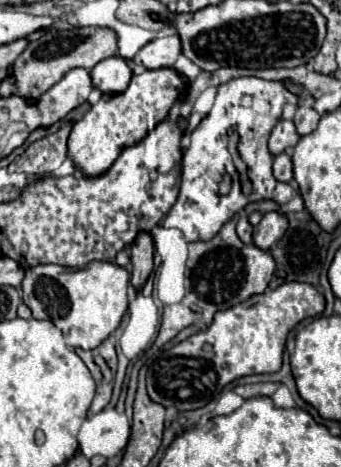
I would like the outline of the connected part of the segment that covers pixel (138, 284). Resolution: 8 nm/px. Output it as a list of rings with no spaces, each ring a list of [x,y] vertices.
[[[139,233],[131,243],[131,283],[135,289],[141,289],[153,271],[153,241],[149,233]]]

